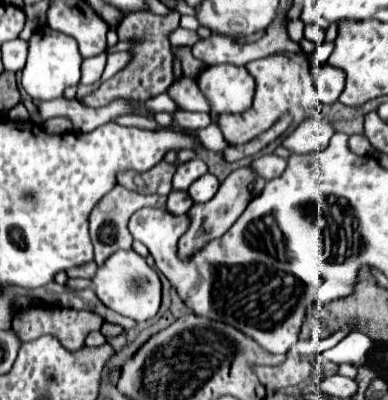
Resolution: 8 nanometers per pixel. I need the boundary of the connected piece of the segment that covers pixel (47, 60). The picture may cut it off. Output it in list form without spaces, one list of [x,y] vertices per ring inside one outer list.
[[[40,26],[28,40],[28,62],[22,70],[22,86],[34,100],[54,100],[62,98],[68,86],[78,86],[80,82],[82,56],[78,44],[72,36],[54,32],[48,26]]]

